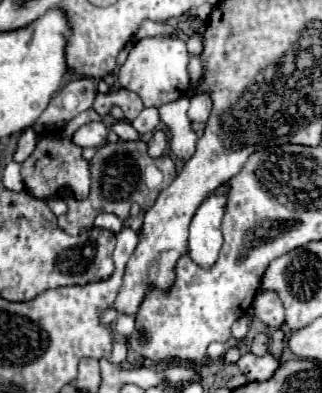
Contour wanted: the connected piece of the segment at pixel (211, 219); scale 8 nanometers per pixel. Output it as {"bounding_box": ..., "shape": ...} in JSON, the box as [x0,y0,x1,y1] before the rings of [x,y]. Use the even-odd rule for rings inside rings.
{"bounding_box":[188,187,226,269],"shape":[[[220,187],[212,197],[208,197],[196,211],[190,223],[188,255],[202,269],[212,269],[218,261],[222,249],[222,231],[220,221],[226,209],[226,187]]]}

